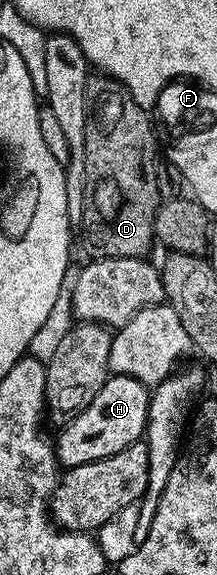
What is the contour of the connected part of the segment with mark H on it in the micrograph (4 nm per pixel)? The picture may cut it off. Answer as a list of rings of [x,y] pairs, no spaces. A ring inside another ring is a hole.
[[[119,375],[109,376],[108,382],[102,387],[102,391],[98,391],[98,395],[94,395],[94,399],[90,399],[88,406],[73,421],[67,422],[61,428],[64,430],[61,431],[60,438],[55,438],[54,441],[57,462],[61,466],[71,467],[97,461],[98,459],[106,459],[110,455],[130,447],[130,443],[141,440],[144,436],[144,428],[148,422],[149,396],[149,386],[144,385],[138,379],[121,377]]]

